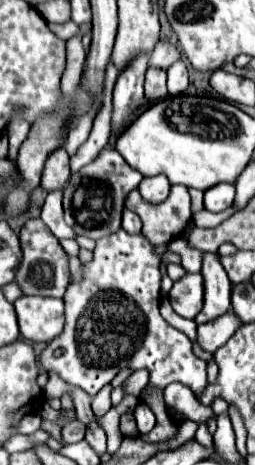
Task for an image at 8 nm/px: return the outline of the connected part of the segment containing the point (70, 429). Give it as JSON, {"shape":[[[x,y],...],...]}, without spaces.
{"shape":[[[78,420],[74,422],[68,422],[62,430],[62,442],[68,444],[68,442],[78,442],[78,440],[84,440],[84,432],[86,432],[86,426]]]}

